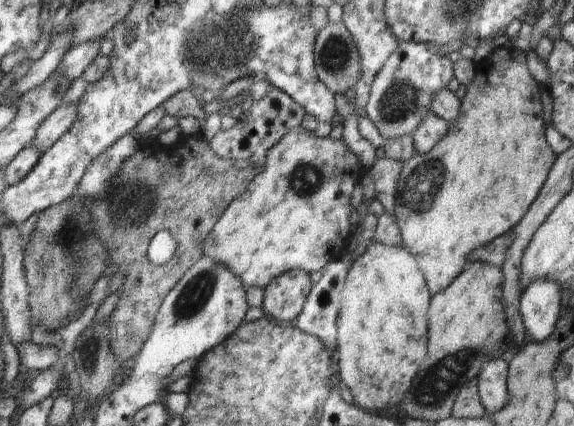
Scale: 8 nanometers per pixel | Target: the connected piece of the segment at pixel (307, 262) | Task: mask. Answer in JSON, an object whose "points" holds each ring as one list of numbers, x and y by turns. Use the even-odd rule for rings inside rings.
{"points":[[302,126,288,131,274,147,268,150,264,171,250,181,249,186,246,187,246,191,243,191,242,195,232,200,232,203,218,218,218,221,214,224,214,229,204,239,204,243,202,244,203,255,214,259,214,263,222,263,224,267,230,267,230,271,234,271,234,275,240,279,242,287,246,290,248,287,260,287,264,289,276,276,293,269,299,269,309,274,314,273,314,271,320,271,320,269,322,270,326,263,332,261,332,259,340,259,344,252,347,251,348,241,354,231,348,220,352,212,350,199,354,188,358,185,364,174,361,162,342,139,336,140,331,137,324,137,322,139,322,137,316,135,315,131,308,131]]}

